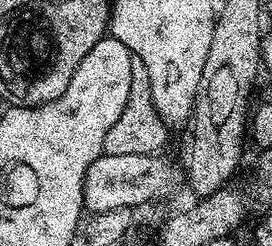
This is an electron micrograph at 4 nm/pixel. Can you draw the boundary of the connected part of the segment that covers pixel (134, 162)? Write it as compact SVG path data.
M110 155L94 159L84 180L84 208L89 214L114 211L114 207L135 210L155 197L168 193L176 185L176 169L160 155Z

